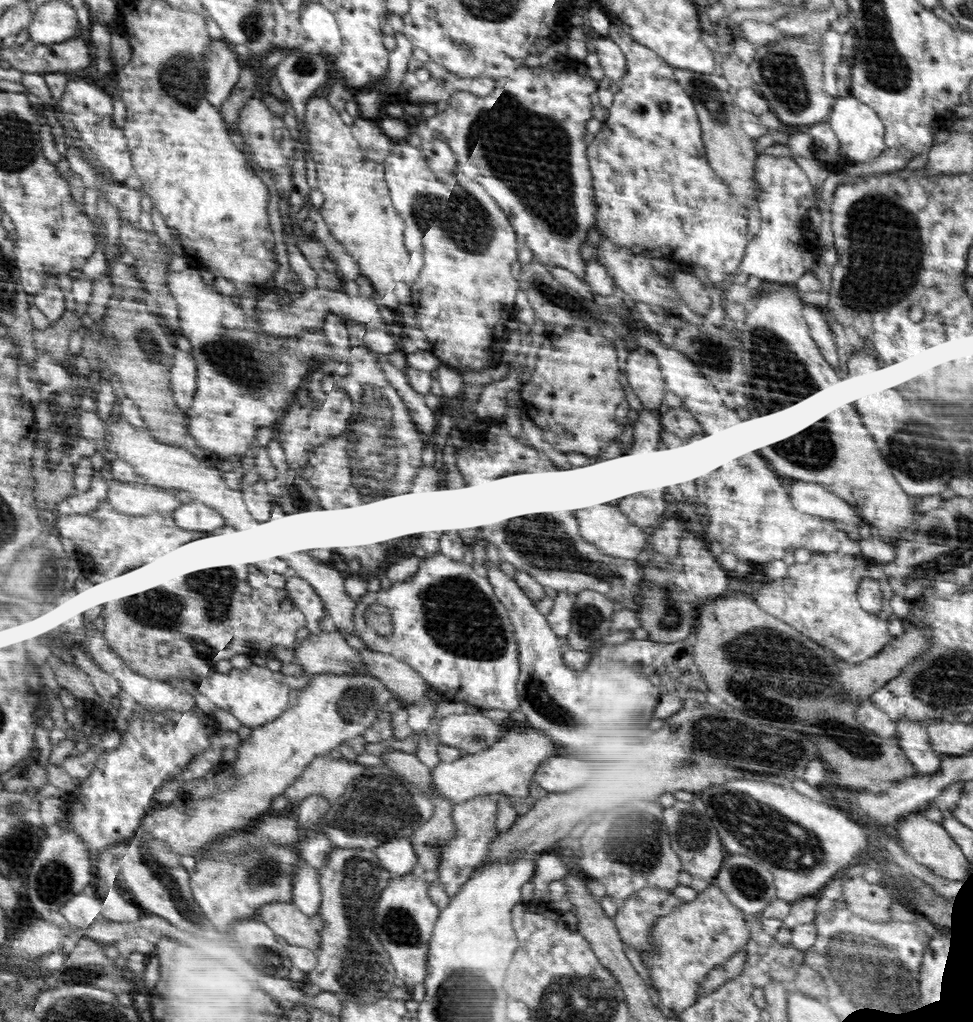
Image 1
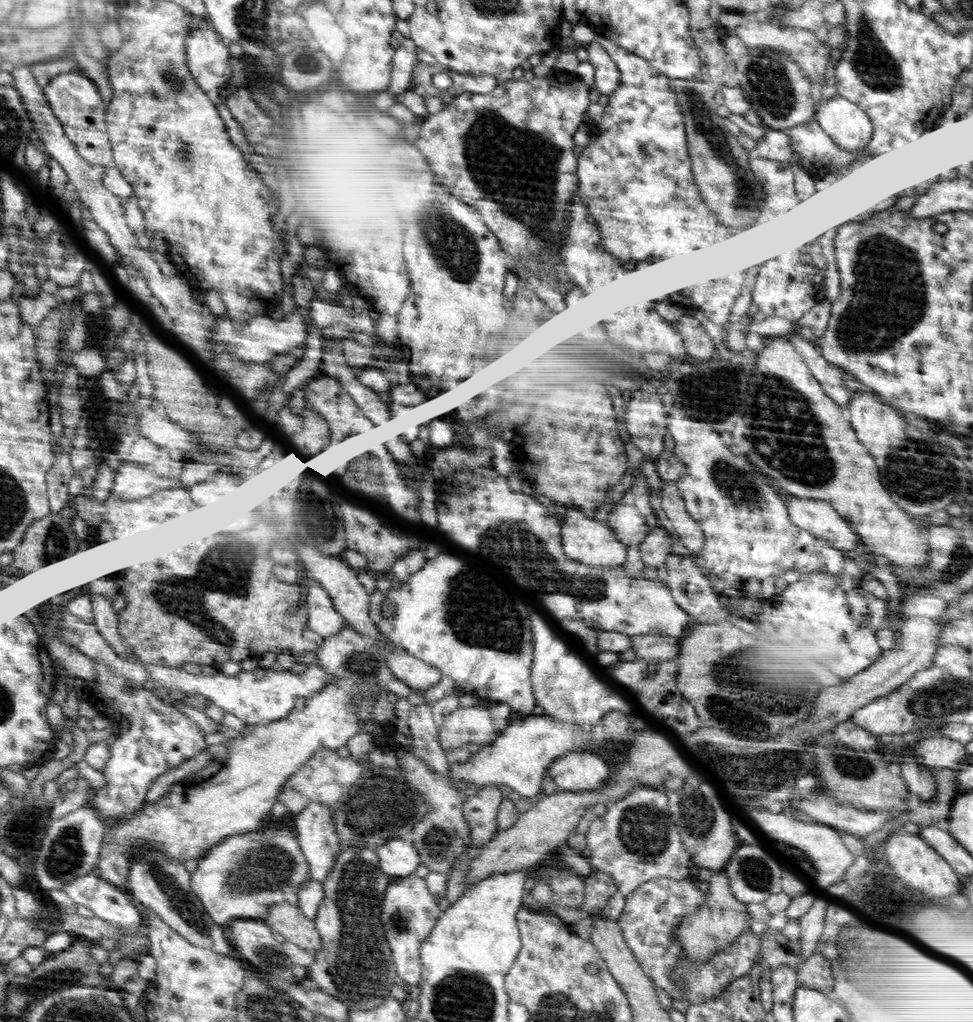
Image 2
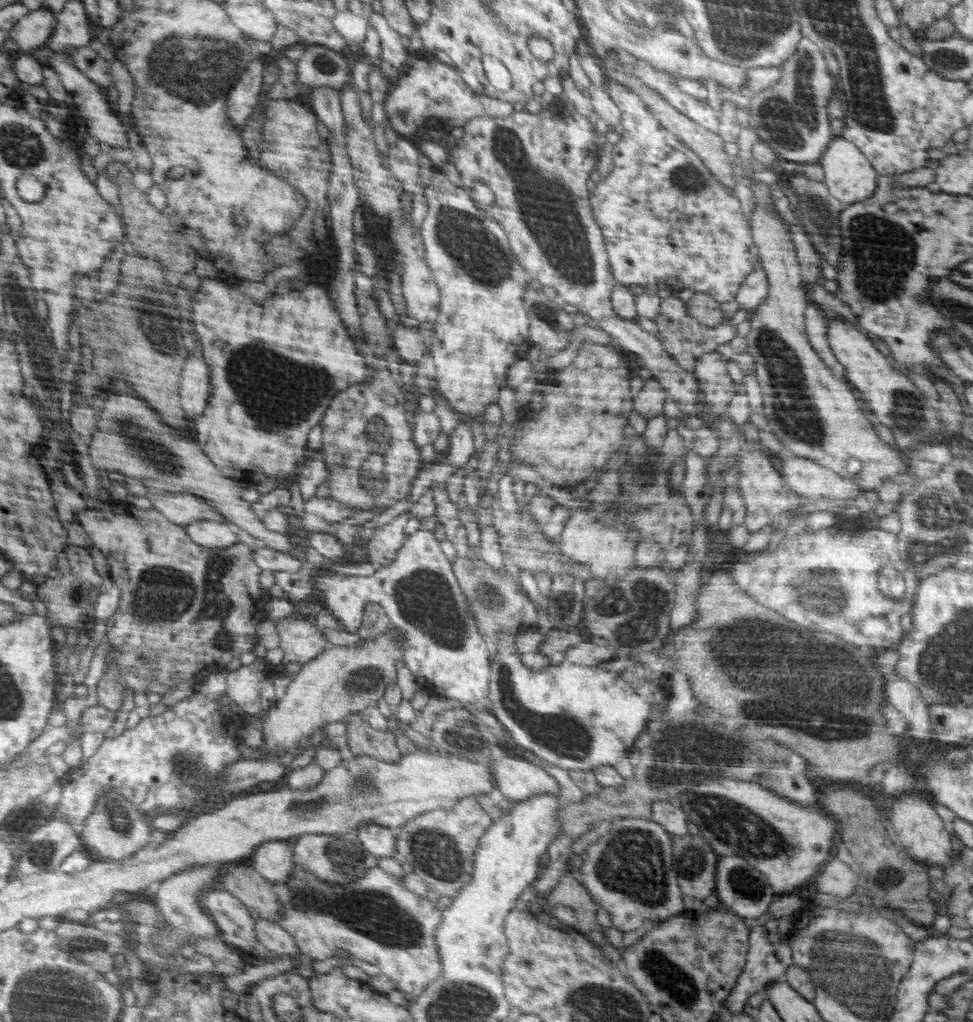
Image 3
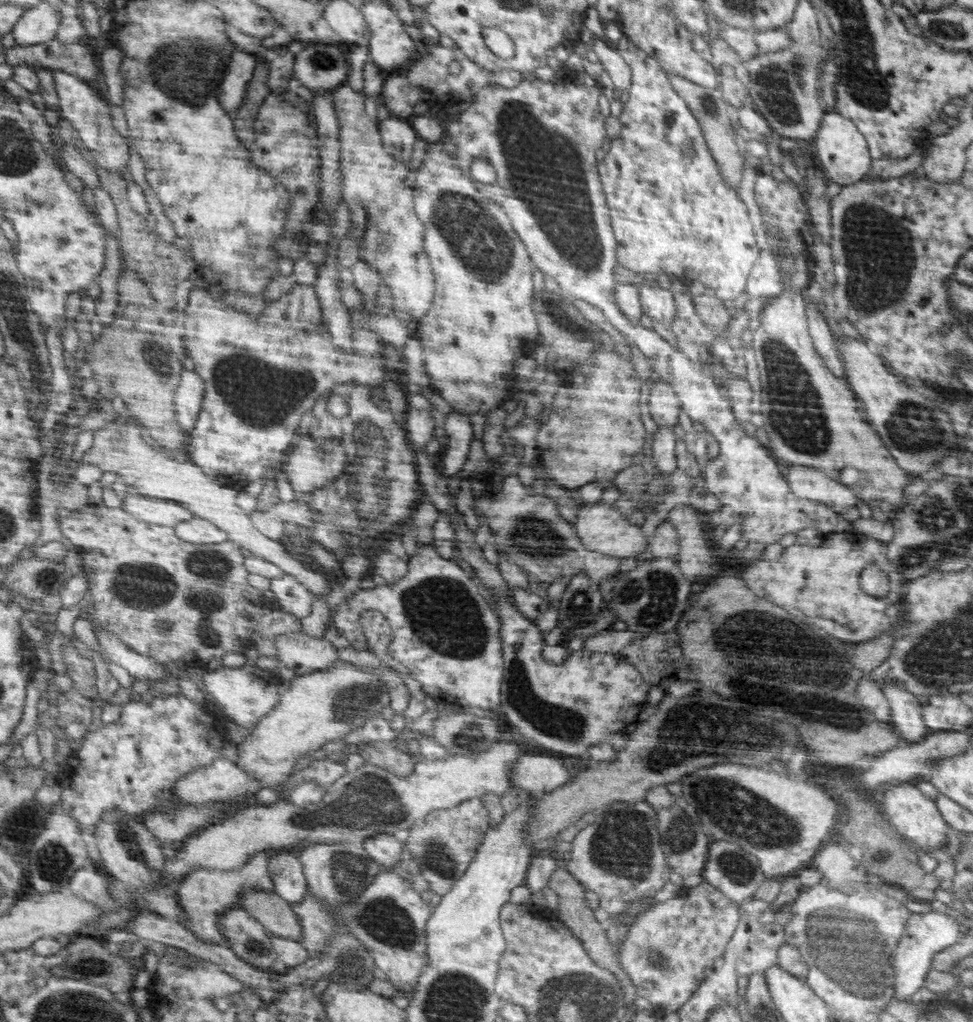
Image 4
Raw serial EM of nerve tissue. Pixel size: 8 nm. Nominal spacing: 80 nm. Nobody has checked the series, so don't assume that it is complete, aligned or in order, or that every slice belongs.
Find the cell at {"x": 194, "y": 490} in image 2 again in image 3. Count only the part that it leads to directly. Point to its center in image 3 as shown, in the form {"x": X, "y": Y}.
{"x": 207, "y": 534}

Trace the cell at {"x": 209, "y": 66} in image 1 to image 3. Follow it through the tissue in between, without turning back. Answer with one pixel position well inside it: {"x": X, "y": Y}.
{"x": 242, "y": 104}

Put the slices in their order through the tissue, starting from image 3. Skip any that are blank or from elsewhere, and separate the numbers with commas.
3, 4, 1, 2

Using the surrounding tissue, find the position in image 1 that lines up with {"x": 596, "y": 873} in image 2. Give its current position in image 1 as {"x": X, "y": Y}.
{"x": 587, "y": 873}

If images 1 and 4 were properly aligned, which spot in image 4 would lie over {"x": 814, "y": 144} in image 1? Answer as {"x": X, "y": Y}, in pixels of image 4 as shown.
{"x": 806, "y": 158}

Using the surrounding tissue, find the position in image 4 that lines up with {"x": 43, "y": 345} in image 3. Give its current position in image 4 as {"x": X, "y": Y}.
{"x": 41, "y": 370}

